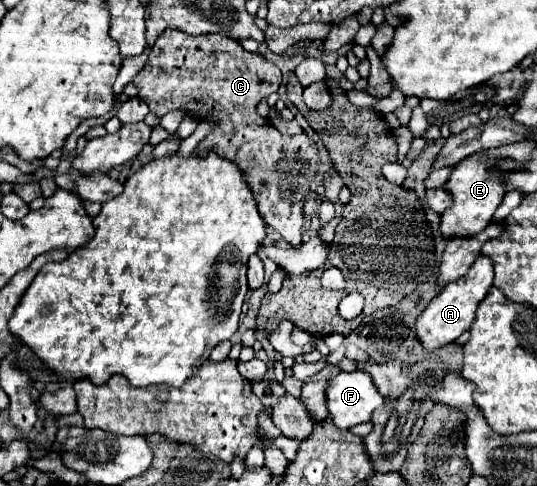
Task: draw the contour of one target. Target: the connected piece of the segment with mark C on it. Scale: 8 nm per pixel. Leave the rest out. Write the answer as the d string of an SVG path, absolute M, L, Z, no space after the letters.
M166 29L152 47L152 59L144 65L144 71L136 75L134 85L138 89L138 97L148 103L150 111L162 117L172 109L186 109L190 115L196 117L214 117L218 123L216 127L202 139L198 145L198 153L206 153L214 149L218 155L234 161L242 171L252 187L252 193L258 201L258 211L264 221L276 229L290 245L302 243L302 225L304 225L304 197L310 193L310 183L320 173L320 157L314 139L304 131L294 137L282 137L278 129L268 123L268 119L260 117L256 105L270 94L276 92L282 82L280 69L266 61L262 55L248 53L242 49L240 43L234 39L224 39L224 35L198 35L192 37L184 31Z

